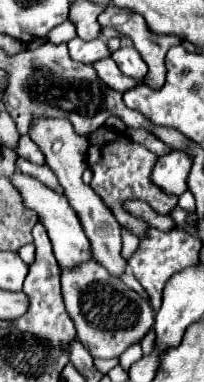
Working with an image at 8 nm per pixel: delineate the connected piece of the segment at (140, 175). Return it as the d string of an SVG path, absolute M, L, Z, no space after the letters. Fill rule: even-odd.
M99 128L97 132L91 134L89 138L89 152L87 152L87 162L91 164L91 170L93 170L93 182L91 182L91 188L101 196L101 200L113 210L115 218L119 220L119 224L127 226L129 230L133 230L139 238L145 234L147 230L147 224L133 218L131 214L127 214L123 208L121 208L121 202L127 200L127 198L141 198L145 202L149 202L159 214L169 214L169 210L173 206L177 206L177 196L167 196L167 192L161 192L161 188L155 188L153 180L149 180L151 176L151 170L153 170L153 164L157 162L157 156L153 156L153 152L149 152L145 146L129 140L127 134L119 134L117 132L117 140L115 140L115 134L107 128ZM101 138L105 140L103 146L99 148L93 148L95 144L101 142Z

